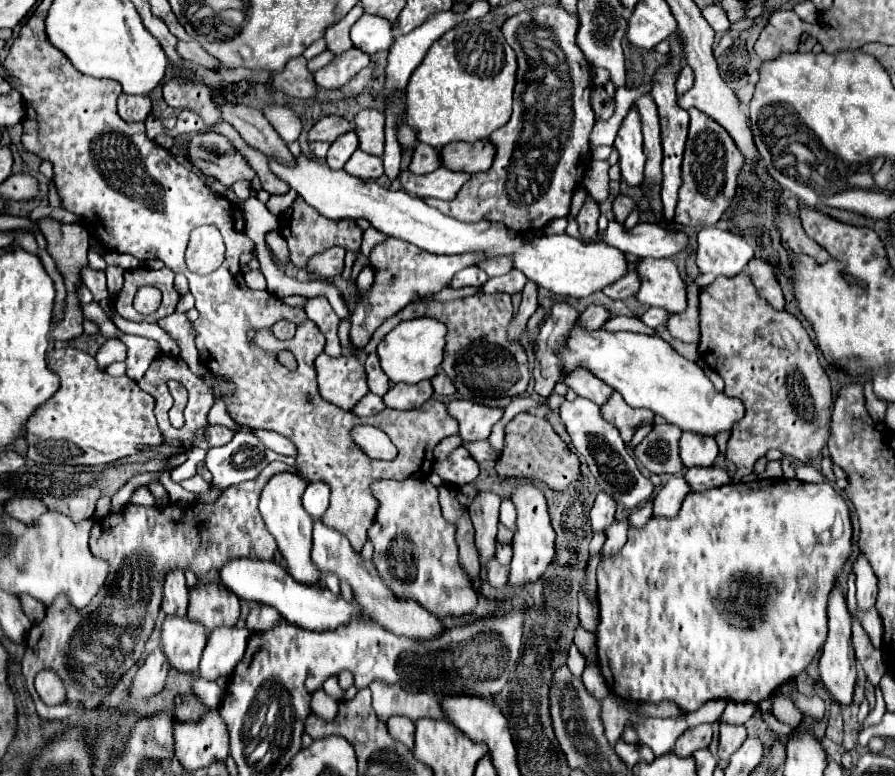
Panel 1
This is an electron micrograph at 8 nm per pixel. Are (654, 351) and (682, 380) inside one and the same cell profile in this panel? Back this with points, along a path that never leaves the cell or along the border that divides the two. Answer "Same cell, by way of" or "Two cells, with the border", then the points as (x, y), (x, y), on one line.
Same cell, by way of (657, 367)

